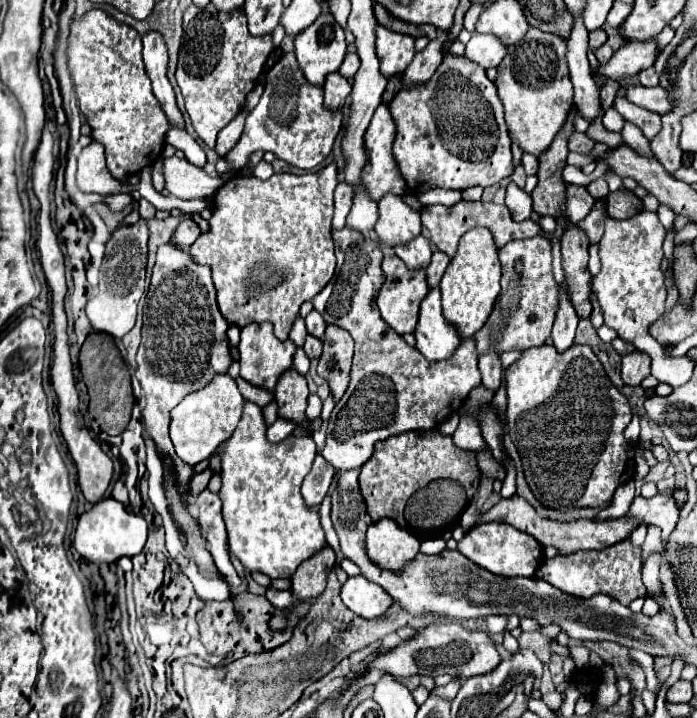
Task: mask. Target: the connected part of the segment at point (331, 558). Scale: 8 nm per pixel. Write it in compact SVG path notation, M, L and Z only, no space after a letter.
M327 545L323 547L323 551L315 553L313 559L301 563L301 567L295 571L291 583L291 591L295 595L297 601L305 603L311 599L317 599L327 585L327 575L335 565L335 553L333 549Z

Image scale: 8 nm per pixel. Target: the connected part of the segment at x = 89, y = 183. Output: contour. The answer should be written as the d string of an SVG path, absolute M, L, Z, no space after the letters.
M91 141L87 147L81 149L77 185L85 193L99 193L99 195L129 191L117 179L113 179L109 175L107 165L105 165L105 151L103 151L101 143L97 143L97 141Z

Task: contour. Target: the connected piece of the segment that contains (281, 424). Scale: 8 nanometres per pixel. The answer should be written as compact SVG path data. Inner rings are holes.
M277 419L277 421L267 429L267 437L271 439L271 443L279 443L279 441L287 439L293 429L295 429L295 423L285 423L285 419Z

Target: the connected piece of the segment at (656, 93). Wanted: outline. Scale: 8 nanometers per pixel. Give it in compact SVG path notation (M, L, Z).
M631 87L627 91L627 99L635 105L641 105L657 115L665 115L673 109L673 101L669 97L669 91L663 87Z

